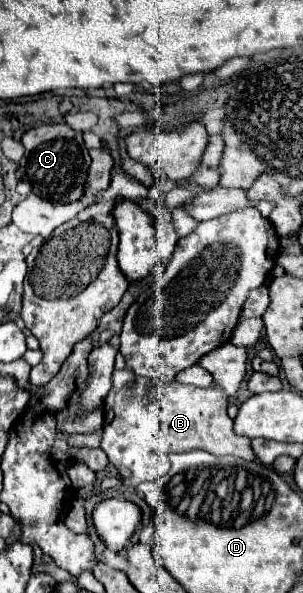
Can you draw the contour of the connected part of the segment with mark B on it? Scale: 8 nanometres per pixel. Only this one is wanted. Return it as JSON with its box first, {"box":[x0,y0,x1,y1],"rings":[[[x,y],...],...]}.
{"box":[100,370,254,486],"rings":[[[114,370],[112,390],[104,400],[104,434],[100,448],[108,454],[110,464],[130,470],[128,486],[156,480],[170,472],[170,452],[188,452],[202,448],[210,454],[232,454],[254,460],[252,440],[234,432],[234,420],[228,418],[228,396],[222,388],[196,388],[180,382],[160,384],[132,374],[132,370]]]}

